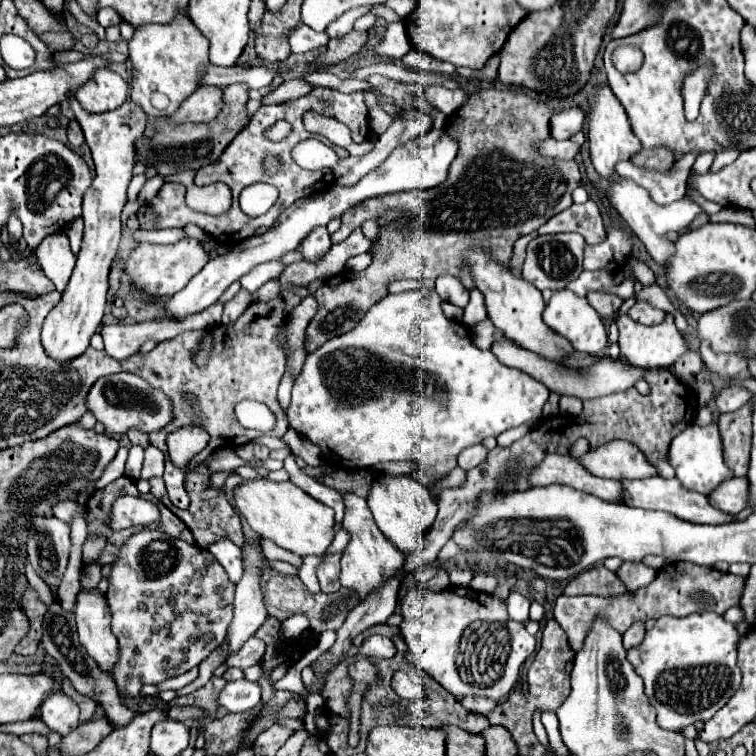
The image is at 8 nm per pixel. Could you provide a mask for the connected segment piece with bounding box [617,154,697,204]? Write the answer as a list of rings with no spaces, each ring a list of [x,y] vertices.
[[[687,154],[679,158],[669,174],[645,170],[645,168],[635,166],[633,162],[619,162],[617,174],[633,180],[635,184],[641,184],[641,188],[645,188],[657,204],[671,204],[673,200],[681,200],[685,196],[687,176],[695,158],[697,154]]]

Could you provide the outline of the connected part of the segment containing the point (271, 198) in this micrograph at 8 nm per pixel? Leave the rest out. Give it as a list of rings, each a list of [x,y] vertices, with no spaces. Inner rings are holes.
[[[253,184],[241,192],[241,210],[247,216],[265,214],[277,200],[277,188],[271,184]]]

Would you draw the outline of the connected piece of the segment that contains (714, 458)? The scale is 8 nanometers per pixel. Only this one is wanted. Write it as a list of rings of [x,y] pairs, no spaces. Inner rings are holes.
[[[711,422],[707,426],[697,426],[697,424],[687,426],[679,436],[673,438],[669,446],[669,462],[675,468],[677,478],[687,490],[695,490],[705,496],[709,496],[721,482],[733,478],[731,468],[725,464],[723,440],[717,422]]]

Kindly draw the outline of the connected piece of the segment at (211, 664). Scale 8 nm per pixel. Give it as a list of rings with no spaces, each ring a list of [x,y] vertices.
[[[223,642],[207,660],[203,660],[203,662],[199,664],[199,676],[197,676],[197,680],[193,680],[193,682],[187,684],[185,688],[177,690],[177,696],[185,696],[185,694],[191,694],[191,692],[195,692],[197,688],[201,688],[201,686],[213,676],[213,670],[223,662],[225,652],[227,652],[227,644]]]

